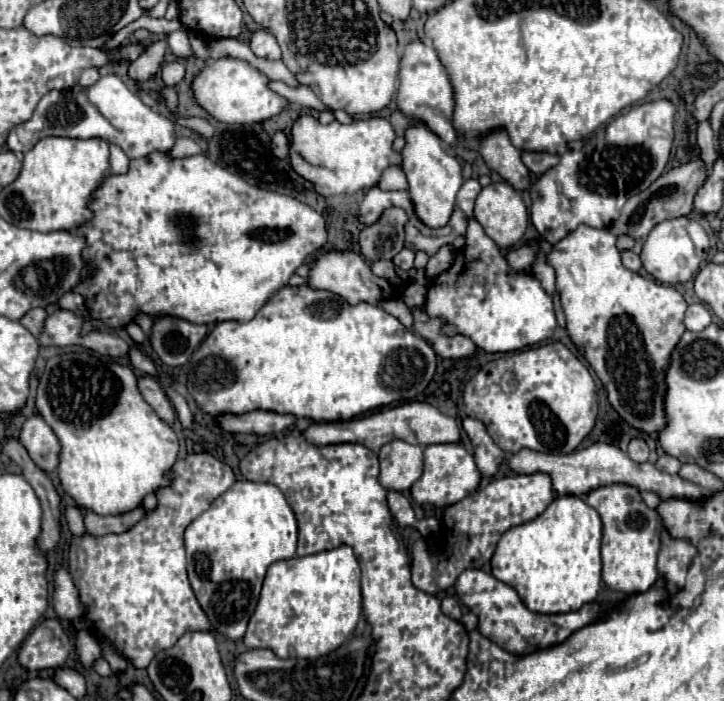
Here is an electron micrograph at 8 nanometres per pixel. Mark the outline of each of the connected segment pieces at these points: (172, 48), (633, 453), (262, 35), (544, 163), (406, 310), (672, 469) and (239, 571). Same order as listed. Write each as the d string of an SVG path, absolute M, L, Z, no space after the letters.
M172 31L168 35L168 51L174 55L174 57L190 57L192 55L192 47L190 47L190 41L188 41L188 33L186 31Z
M632 439L630 445L628 445L628 455L636 463L648 461L648 445L646 445L646 441L644 439Z
M258 29L258 31L252 33L252 37L250 37L250 49L258 57L280 59L280 47L276 43L276 37L272 37L272 33L268 33L266 29Z
M522 153L522 161L524 165L534 173L534 175L542 175L546 173L550 167L554 167L558 163L558 155L550 155L550 153Z
M388 299L382 303L382 309L386 313L392 313L406 329L412 329L412 311L402 299Z
M662 455L658 461L656 461L656 467L660 469L660 471L664 471L664 473L678 473L680 471L680 461L676 459L676 457L672 457L672 455Z
M236 481L224 495L220 495L200 517L196 517L186 527L184 539L186 539L190 585L196 593L198 603L206 611L210 623L222 637L232 641L244 637L248 619L258 603L266 569L274 561L290 559L296 555L296 537L298 537L298 523L282 491L272 483L252 483L252 481Z

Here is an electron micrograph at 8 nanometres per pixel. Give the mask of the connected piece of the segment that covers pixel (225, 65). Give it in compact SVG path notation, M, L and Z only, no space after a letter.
M226 57L206 65L192 81L192 89L198 105L202 105L218 121L248 125L248 123L262 123L266 119L276 117L290 103L286 97L274 93L268 87L268 83L270 77L258 71L256 67L252 67L248 61Z

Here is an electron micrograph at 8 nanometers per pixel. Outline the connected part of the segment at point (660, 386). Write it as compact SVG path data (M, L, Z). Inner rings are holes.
M578 225L578 229L568 233L568 237L552 245L546 261L556 271L556 291L566 313L566 331L578 347L580 355L592 365L592 369L604 383L608 401L626 423L646 433L658 433L666 425L662 407L666 393L666 367L670 363L672 349L686 331L684 313L688 305L684 297L672 287L660 285L650 277L642 277L640 273L626 269L616 249L616 237L608 229Z

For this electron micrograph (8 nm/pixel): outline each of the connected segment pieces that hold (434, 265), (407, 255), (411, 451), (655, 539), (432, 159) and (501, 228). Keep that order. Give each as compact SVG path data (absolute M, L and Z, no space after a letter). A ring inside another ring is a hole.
M444 245L436 255L430 257L430 261L426 265L426 277L434 279L442 271L446 271L452 265L452 261L454 261L454 249L450 245Z
M404 247L404 249L394 257L394 265L400 267L402 271L410 271L410 269L414 267L414 251Z
M394 439L380 449L380 485L388 491L406 491L422 475L422 447Z
M606 485L598 487L588 493L586 503L594 507L602 519L602 581L624 595L636 595L636 593L646 593L658 579L658 569L656 569L656 559L658 559L658 549L660 549L660 531L664 529L660 515L656 509L650 509L636 487L630 485Z
M416 125L406 131L406 147L402 149L402 159L402 171L408 181L408 193L412 197L416 217L432 229L444 227L456 205L456 193L464 183L458 161L454 157L448 157L448 153L440 145L438 135L434 135L424 125Z
M494 183L480 191L474 205L474 219L500 249L516 247L528 225L522 195L506 183Z

